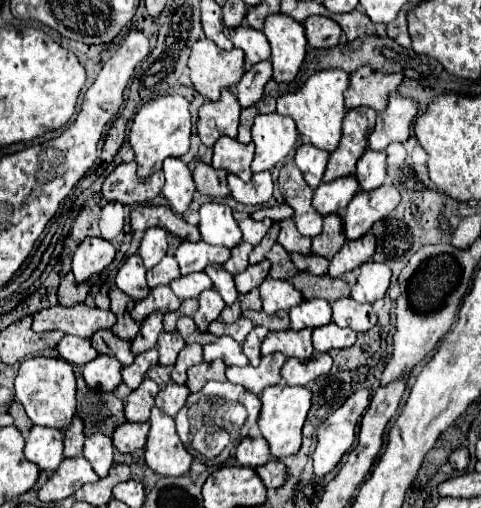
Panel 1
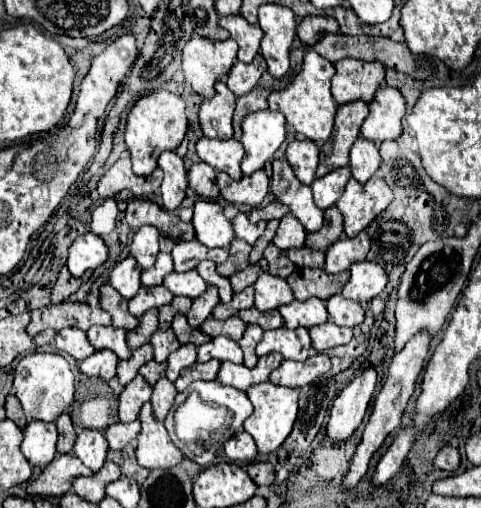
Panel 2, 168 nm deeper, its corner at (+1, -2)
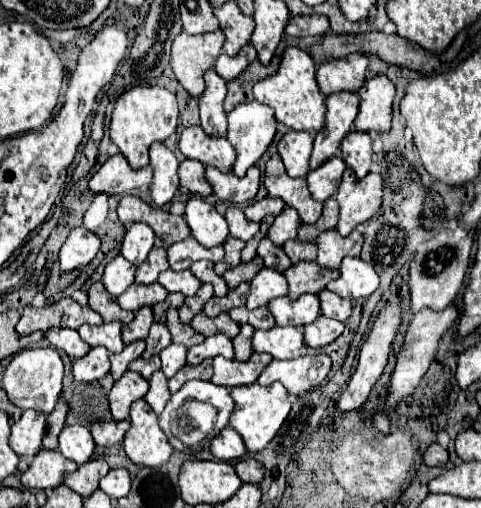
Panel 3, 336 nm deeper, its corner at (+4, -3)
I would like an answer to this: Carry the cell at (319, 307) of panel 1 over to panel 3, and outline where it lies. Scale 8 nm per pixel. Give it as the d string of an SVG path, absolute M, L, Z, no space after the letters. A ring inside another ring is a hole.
M301 295L297 301L291 301L289 297L279 297L269 303L269 311L275 317L277 325L309 325L313 319L319 317L319 297L317 295Z

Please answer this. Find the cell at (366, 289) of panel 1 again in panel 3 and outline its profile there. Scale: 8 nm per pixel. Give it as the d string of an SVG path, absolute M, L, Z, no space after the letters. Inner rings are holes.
M345 257L339 269L341 277L329 281L327 289L347 299L365 299L379 287L379 275L367 261Z

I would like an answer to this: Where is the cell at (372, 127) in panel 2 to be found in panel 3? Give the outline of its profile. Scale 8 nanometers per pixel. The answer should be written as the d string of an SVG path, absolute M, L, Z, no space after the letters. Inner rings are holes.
M377 75L365 81L365 85L359 89L359 97L361 105L359 105L359 115L355 119L355 127L365 133L389 131L395 85L385 75Z

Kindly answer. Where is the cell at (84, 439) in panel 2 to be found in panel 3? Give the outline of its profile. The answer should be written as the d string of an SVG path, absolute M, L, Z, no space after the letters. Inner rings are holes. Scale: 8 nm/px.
M65 425L59 435L59 451L77 465L83 465L91 461L95 453L95 441L85 425Z

